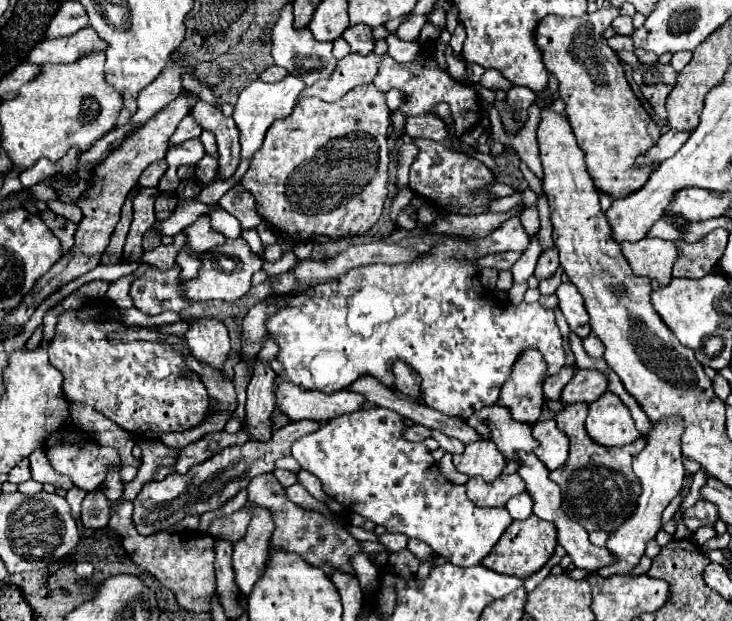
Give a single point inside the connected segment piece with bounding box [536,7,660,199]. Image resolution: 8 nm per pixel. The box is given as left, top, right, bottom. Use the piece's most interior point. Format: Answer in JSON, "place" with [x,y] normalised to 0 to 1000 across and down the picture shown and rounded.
{"place":[832,195]}

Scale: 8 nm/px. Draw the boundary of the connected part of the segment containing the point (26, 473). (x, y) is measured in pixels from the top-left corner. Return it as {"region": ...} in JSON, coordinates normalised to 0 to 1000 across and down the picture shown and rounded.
{"region":[[[30,739],[14,762],[11,762],[11,775],[19,778],[19,781],[27,781],[33,775],[38,775],[44,765],[41,765],[41,746],[38,739]]]}

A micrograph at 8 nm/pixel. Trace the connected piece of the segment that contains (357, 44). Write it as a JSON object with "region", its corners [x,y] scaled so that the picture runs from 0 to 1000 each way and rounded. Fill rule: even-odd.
{"region":[[[500,40],[475,43],[467,60],[470,60],[470,63],[475,66],[475,72],[481,76],[481,85],[492,85],[492,89],[497,85],[497,89],[503,89],[503,85],[511,82],[514,63],[511,63],[511,56],[508,56],[508,47],[500,43]]]}

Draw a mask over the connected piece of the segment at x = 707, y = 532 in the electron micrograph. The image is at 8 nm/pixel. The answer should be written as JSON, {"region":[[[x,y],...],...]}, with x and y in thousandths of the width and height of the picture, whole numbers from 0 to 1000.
{"region":[[[964,845],[964,849],[956,849],[948,862],[945,862],[945,871],[954,878],[954,881],[959,881],[959,871],[970,871],[970,868],[975,868],[978,865],[978,852],[973,849],[973,845]]]}

